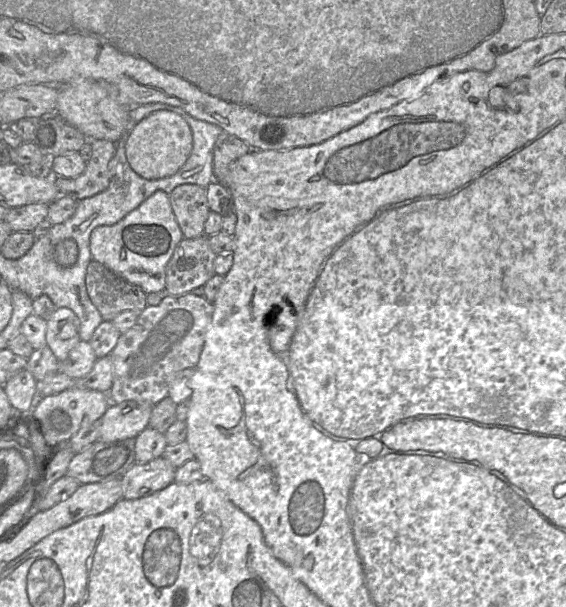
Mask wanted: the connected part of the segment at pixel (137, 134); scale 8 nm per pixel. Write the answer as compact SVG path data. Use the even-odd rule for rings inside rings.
M158 110L131 124L127 133L125 152L130 167L149 180L175 174L187 161L193 148L193 134L189 124L180 115L168 110Z

